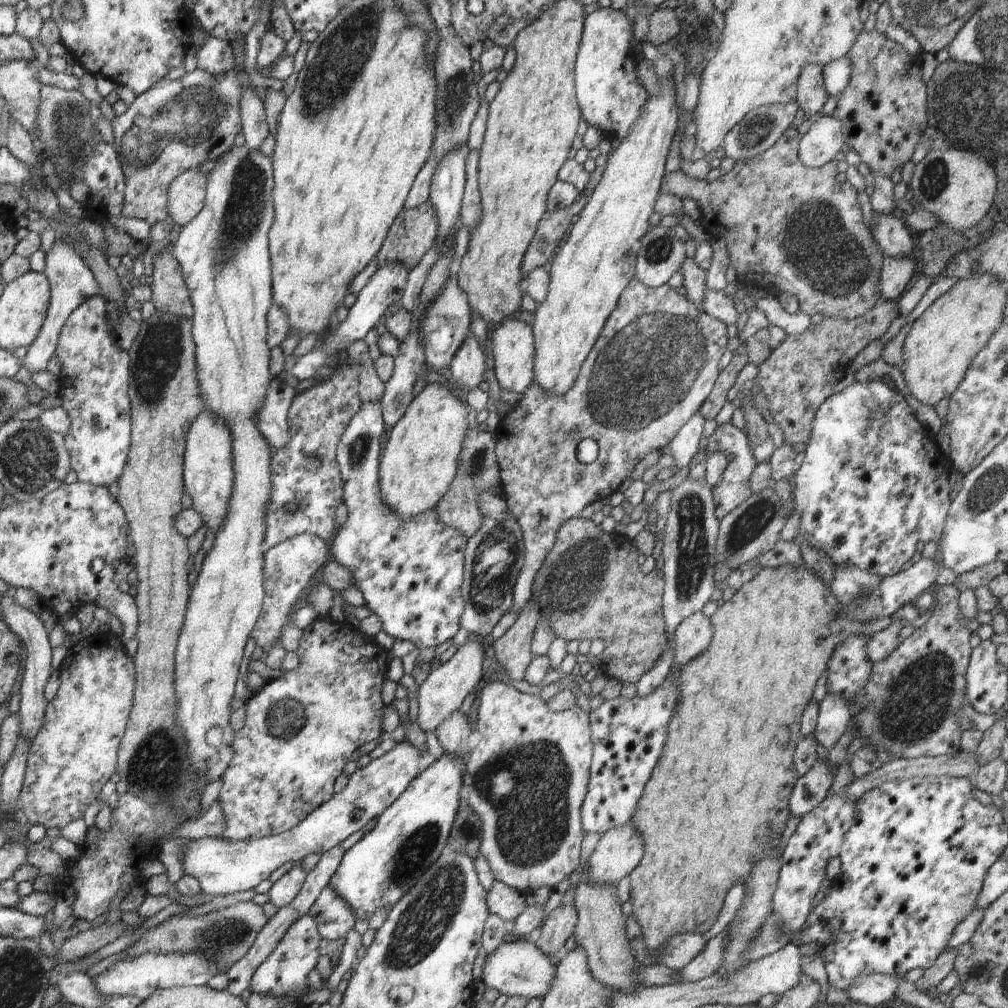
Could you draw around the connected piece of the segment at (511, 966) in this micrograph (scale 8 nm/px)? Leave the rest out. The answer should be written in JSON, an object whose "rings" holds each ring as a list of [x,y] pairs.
{"rings":[[[514,940],[503,942],[494,952],[486,956],[486,962],[482,966],[481,981],[488,988],[497,990],[507,997],[544,998],[550,992],[552,980],[556,978],[555,960],[544,955],[535,944],[526,940]]]}

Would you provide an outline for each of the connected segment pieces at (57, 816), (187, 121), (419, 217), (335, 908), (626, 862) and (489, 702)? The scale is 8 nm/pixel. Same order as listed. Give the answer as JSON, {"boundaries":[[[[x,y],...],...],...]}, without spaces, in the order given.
{"boundaries":[[[[97,632],[71,646],[59,671],[60,689],[54,700],[48,703],[40,732],[31,740],[19,798],[20,812],[26,824],[42,825],[46,829],[62,829],[72,820],[83,817],[103,786],[116,773],[118,746],[132,709],[137,674],[133,657],[126,651],[121,638],[112,632]]],[[[197,68],[178,80],[160,80],[147,92],[138,96],[130,108],[121,116],[114,116],[111,121],[117,160],[122,164],[126,176],[125,202],[122,216],[146,220],[150,227],[158,222],[172,224],[168,214],[166,190],[170,182],[184,170],[197,170],[204,162],[217,160],[233,148],[234,138],[242,133],[240,94],[244,86],[251,86],[248,74],[233,69],[218,76],[208,75]]],[[[429,201],[424,202],[418,208],[403,209],[390,226],[386,240],[384,240],[384,244],[378,252],[378,268],[386,266],[390,262],[400,262],[408,268],[406,272],[412,272],[412,268],[418,265],[418,262],[421,262],[422,256],[425,256],[434,245],[436,232],[438,232],[438,218],[436,218],[436,212],[434,212]]],[[[326,886],[316,898],[310,914],[318,924],[320,935],[332,942],[346,939],[357,920],[350,906],[330,886]]],[[[630,823],[606,832],[598,842],[585,873],[598,886],[618,885],[638,867],[644,856],[644,842]]],[[[495,678],[483,680],[477,691],[477,698],[480,704],[478,707],[478,720],[476,720],[478,723],[476,732],[482,738],[478,746],[474,750],[471,750],[468,760],[464,763],[465,773],[462,778],[460,793],[472,810],[480,816],[480,820],[482,820],[482,836],[480,838],[482,842],[479,852],[482,853],[482,856],[488,862],[496,881],[502,882],[502,884],[506,884],[506,886],[514,890],[518,890],[530,900],[533,892],[543,886],[548,886],[553,891],[562,880],[568,880],[580,864],[582,840],[585,836],[581,824],[581,807],[588,791],[587,787],[590,780],[590,768],[594,752],[589,713],[578,704],[574,708],[570,708],[570,710],[551,712],[540,697],[523,694],[509,683],[504,684],[501,681],[495,680]]]]}

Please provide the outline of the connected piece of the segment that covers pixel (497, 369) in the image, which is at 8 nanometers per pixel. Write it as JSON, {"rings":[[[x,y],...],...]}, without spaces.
{"rings":[[[514,316],[508,320],[504,320],[502,324],[490,330],[489,349],[492,351],[492,356],[494,357],[492,361],[494,365],[493,370],[500,387],[508,390],[508,392],[512,392],[512,394],[524,394],[526,388],[530,388],[534,382],[534,338],[532,338],[530,323],[522,319],[516,320]]]}

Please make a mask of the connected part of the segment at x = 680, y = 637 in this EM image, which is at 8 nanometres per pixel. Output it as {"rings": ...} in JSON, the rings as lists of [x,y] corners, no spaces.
{"rings":[[[701,611],[686,618],[676,628],[674,646],[674,668],[682,668],[689,661],[700,656],[708,649],[713,636],[711,621]]]}

